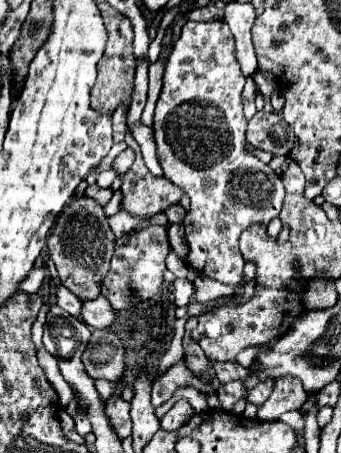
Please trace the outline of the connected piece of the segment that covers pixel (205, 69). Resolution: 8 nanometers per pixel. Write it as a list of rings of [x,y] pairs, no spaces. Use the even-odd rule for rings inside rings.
[[[188,20],[183,32],[172,47],[171,56],[165,66],[163,90],[155,106],[155,140],[157,140],[157,158],[163,168],[163,176],[173,184],[181,186],[189,198],[191,208],[183,220],[185,234],[189,242],[187,264],[193,266],[199,274],[219,280],[235,288],[235,296],[243,296],[243,254],[239,252],[239,236],[251,224],[269,224],[283,206],[285,188],[281,176],[275,170],[261,162],[255,154],[247,150],[245,128],[247,120],[243,116],[241,92],[245,86],[245,76],[235,60],[235,40],[227,22],[195,22]]]

